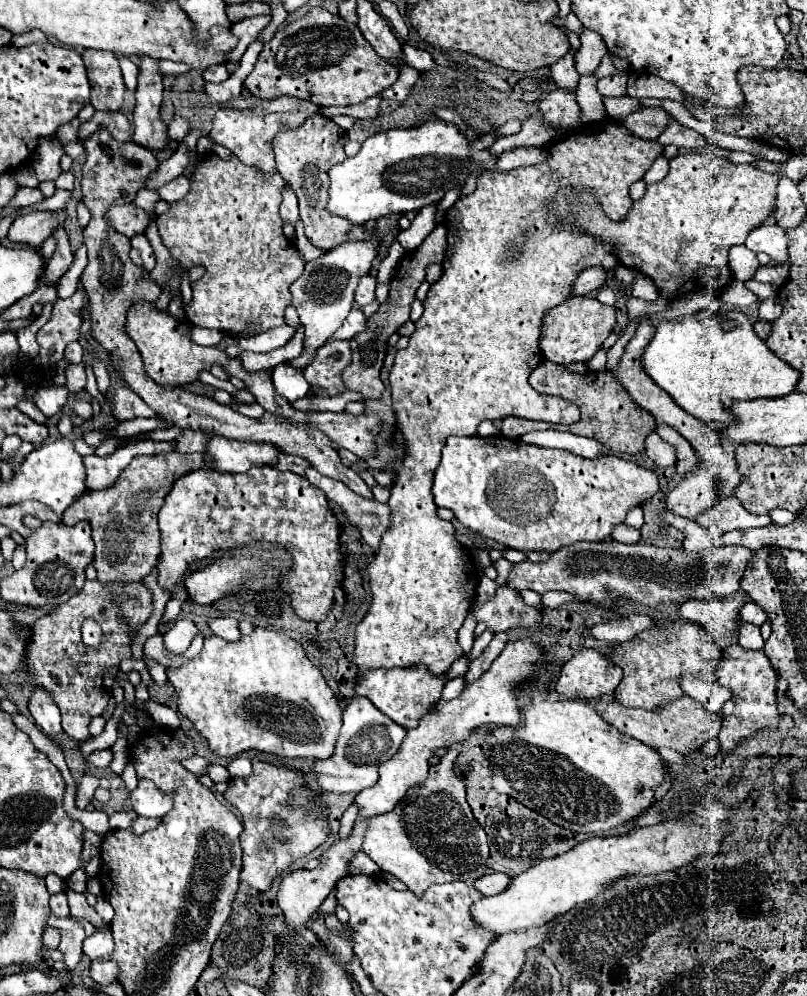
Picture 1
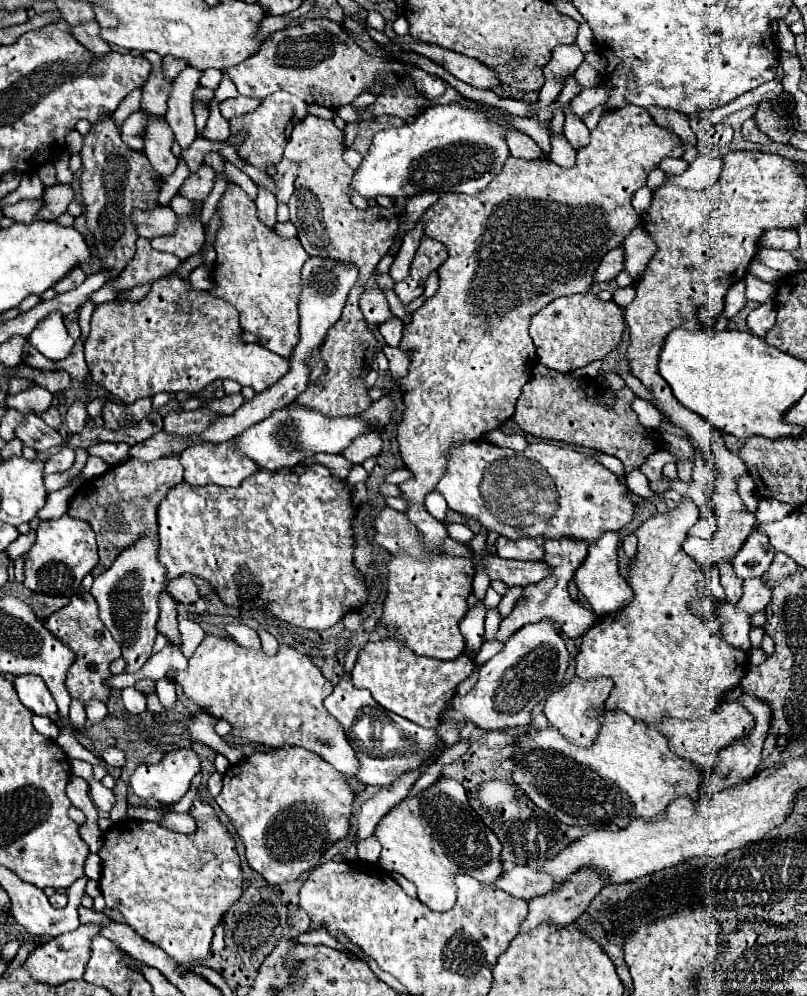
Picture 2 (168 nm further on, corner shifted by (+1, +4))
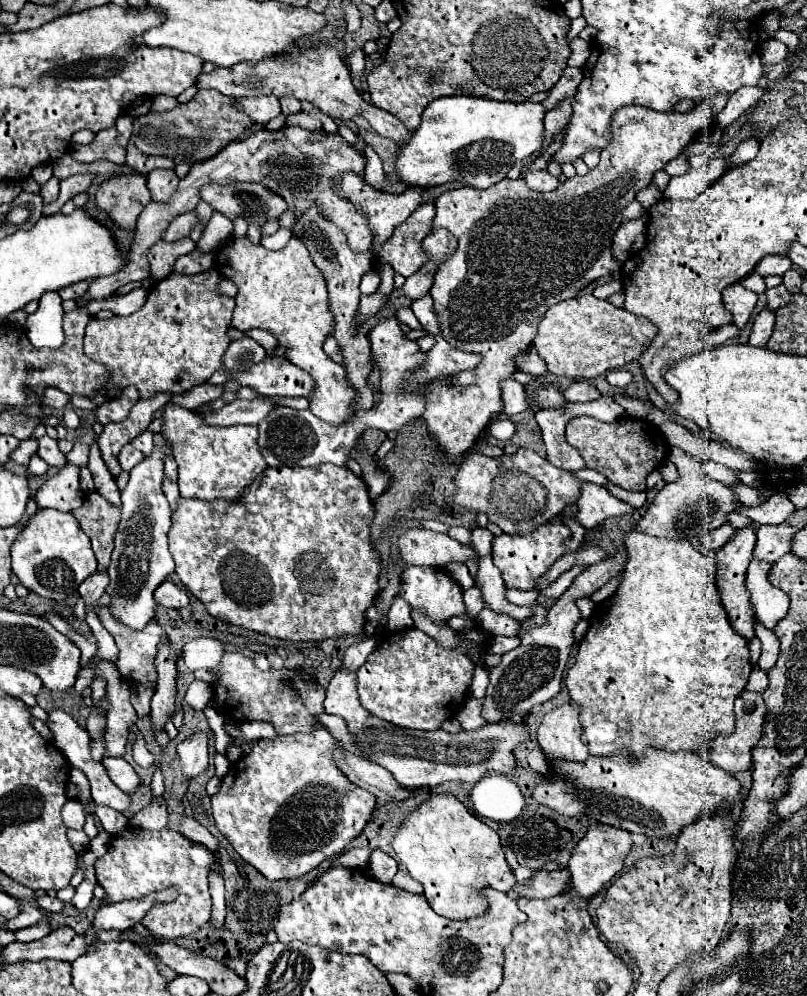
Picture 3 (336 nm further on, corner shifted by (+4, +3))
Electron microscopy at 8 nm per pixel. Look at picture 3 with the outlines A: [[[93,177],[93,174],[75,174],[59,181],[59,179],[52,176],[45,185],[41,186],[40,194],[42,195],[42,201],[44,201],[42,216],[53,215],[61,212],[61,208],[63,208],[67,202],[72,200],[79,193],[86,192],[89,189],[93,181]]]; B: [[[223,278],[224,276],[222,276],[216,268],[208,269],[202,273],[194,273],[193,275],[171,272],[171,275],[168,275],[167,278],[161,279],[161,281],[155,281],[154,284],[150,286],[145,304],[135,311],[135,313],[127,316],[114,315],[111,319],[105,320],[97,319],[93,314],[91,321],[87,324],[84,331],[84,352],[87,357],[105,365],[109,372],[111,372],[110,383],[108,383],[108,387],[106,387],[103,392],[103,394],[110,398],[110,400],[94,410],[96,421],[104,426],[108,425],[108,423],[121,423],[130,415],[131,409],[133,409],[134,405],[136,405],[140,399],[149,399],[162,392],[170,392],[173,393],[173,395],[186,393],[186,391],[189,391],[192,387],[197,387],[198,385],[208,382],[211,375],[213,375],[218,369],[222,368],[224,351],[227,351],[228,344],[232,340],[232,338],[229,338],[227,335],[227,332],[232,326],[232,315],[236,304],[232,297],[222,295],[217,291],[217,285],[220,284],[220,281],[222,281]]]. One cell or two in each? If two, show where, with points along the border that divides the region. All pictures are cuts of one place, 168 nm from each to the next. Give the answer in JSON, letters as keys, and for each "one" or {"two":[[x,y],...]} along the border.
{"A":{"two":[[61,181],[57,197],[44,206]]},"B":{"two":[[142,397],[133,385],[129,385],[115,397],[110,398]]}}

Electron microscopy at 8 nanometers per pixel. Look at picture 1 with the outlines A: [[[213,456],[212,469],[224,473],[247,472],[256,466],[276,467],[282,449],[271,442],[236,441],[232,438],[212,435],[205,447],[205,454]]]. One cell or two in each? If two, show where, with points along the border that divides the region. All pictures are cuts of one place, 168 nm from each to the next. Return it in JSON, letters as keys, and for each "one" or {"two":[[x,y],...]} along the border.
{"A":"one"}

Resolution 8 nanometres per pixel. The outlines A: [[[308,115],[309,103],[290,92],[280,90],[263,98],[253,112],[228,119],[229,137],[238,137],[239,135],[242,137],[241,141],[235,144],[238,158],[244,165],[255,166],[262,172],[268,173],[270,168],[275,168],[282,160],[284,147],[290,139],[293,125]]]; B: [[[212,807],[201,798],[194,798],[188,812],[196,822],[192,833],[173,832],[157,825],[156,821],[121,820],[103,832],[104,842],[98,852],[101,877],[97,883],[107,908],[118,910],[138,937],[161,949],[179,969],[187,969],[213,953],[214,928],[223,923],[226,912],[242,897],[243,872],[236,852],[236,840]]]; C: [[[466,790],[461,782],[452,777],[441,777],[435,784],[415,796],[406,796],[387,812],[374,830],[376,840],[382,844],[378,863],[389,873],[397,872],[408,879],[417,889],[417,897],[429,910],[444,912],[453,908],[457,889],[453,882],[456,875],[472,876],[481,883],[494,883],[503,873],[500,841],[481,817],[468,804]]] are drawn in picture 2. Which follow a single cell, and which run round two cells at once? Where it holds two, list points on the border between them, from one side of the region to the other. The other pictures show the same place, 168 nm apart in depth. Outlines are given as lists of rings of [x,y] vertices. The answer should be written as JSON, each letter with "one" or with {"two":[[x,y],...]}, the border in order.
{"A":"one","B":"one","C":"one"}

